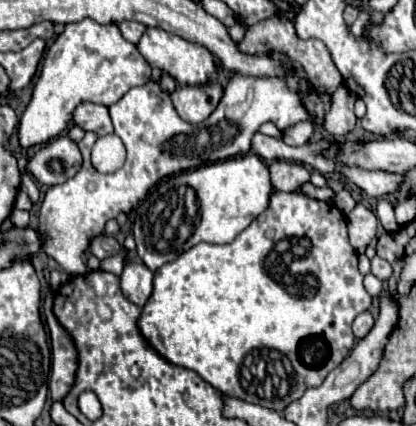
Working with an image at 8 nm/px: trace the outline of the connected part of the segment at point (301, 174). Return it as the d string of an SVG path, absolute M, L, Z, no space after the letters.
M274 160L268 168L272 176L272 186L282 192L296 192L310 180L310 172L298 162Z

